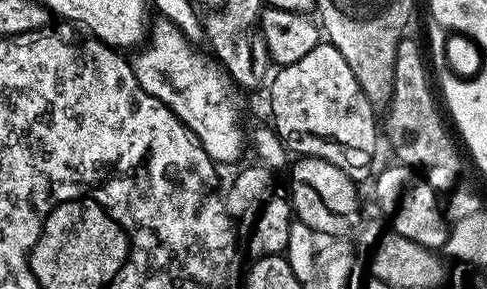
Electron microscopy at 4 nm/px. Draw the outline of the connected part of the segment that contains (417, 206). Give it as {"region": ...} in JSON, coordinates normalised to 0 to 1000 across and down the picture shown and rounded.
{"region":[[[807,567],[793,574],[776,602],[768,630],[766,696],[809,765],[807,806],[830,817],[854,844],[875,851],[881,865],[906,869],[920,837],[920,782],[908,772],[908,727],[899,716],[901,675],[864,626],[860,606],[840,574]]]}

